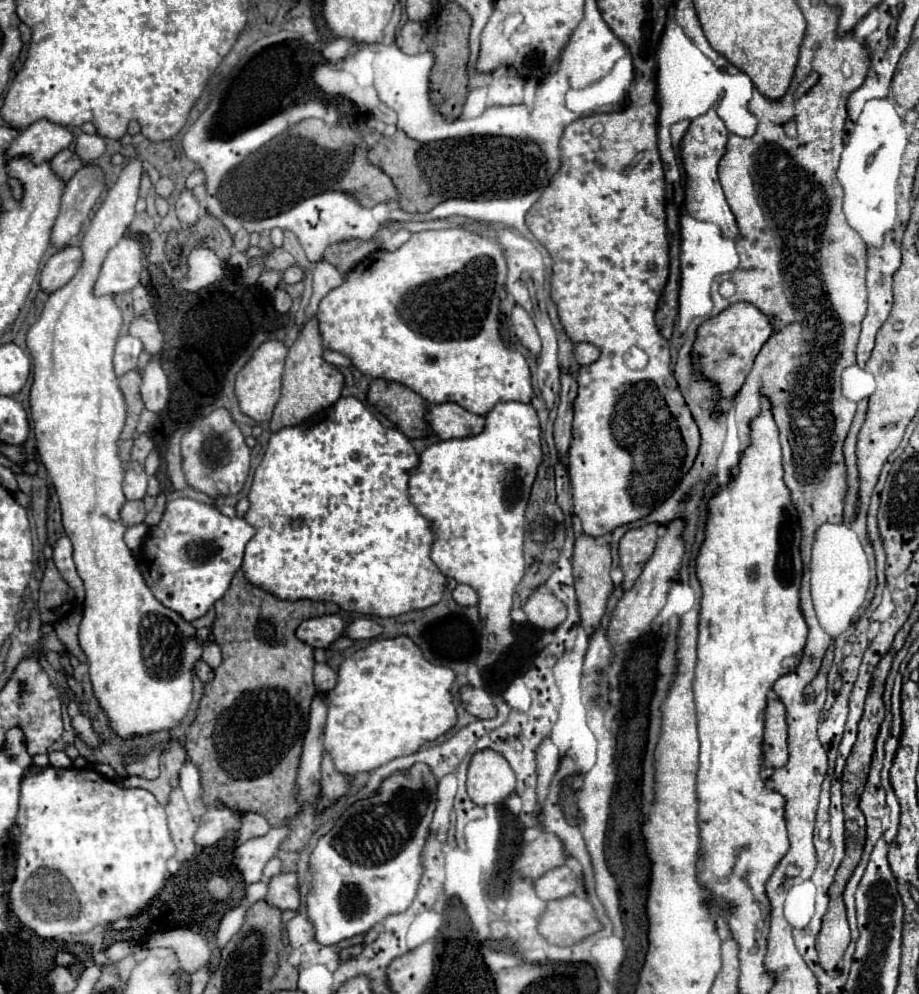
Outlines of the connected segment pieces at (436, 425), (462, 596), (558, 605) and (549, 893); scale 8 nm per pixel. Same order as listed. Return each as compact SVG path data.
M441 403L429 405L427 423L431 421L431 429L441 439L463 439L469 435L477 435L485 427L485 417L463 411L457 403Z
M457 585L455 591L453 591L453 599L463 605L463 607L471 607L471 605L477 605L477 593L469 587L469 585Z
M537 589L531 593L531 597L527 599L523 613L527 615L527 619L539 627L539 629L557 629L565 617L567 617L567 607L561 599L557 599L551 591L545 589Z
M557 867L555 871L547 871L547 875L535 881L535 891L545 901L573 895L577 887L579 887L579 879L569 867Z

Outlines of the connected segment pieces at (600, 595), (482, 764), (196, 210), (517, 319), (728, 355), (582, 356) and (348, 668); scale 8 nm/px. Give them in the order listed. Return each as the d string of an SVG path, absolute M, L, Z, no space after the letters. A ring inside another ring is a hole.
M581 533L575 539L575 555L573 555L573 577L575 577L575 591L577 591L577 601L579 601L579 615L581 615L581 625L587 627L587 631L595 631L601 623L601 617L605 613L607 599L611 591L615 589L609 573L611 573L611 545L605 539L591 537L587 533Z
M479 751L473 755L467 773L467 793L473 803L501 805L515 795L515 773L497 751Z
M183 189L181 191L175 209L177 209L177 217L179 217L183 227L189 227L191 223L195 223L203 215L203 207L199 205L199 201L195 199L191 189Z
M515 305L513 307L513 313L511 313L511 323L513 323L513 329L519 337L519 341L531 351L531 355L539 355L541 353L541 339L535 331L535 323L531 321L531 317L523 311L523 307Z
M733 303L725 311L715 317L703 321L697 329L695 343L693 343L693 369L707 381L717 385L717 393L723 399L733 399L745 383L755 357L775 333L773 317L765 315L751 303Z
M579 343L579 345L575 345L575 357L577 357L577 361L581 365L595 363L599 359L599 355L601 355L601 349L591 345L591 343Z
M407 635L379 639L365 649L355 651L341 663L337 675L337 685L327 695L329 713L325 725L325 751L333 757L337 771L347 775L373 771L397 757L419 751L423 743L439 739L457 723L457 709L451 693L455 671L429 663L423 657L421 647Z

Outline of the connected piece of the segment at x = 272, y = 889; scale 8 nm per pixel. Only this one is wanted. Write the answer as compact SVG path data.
M279 873L271 877L265 901L279 909L299 909L301 897L297 873Z

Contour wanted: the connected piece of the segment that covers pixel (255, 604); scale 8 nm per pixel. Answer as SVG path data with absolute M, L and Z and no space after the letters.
M243 571L235 573L231 587L215 603L215 623L211 633L215 643L221 647L223 663L213 669L215 677L205 685L205 693L199 701L195 721L187 729L185 749L189 743L189 759L203 773L205 801L215 805L223 801L229 809L243 811L245 807L255 807L257 813L271 813L271 825L279 827L287 819L291 821L299 811L301 803L297 799L297 771L303 751L303 737L307 731L309 705L315 695L313 685L313 649L295 637L297 627L305 619L323 617L325 613L339 613L335 603L321 601L283 601L283 599L263 599L273 597L269 591L255 587L247 581Z

